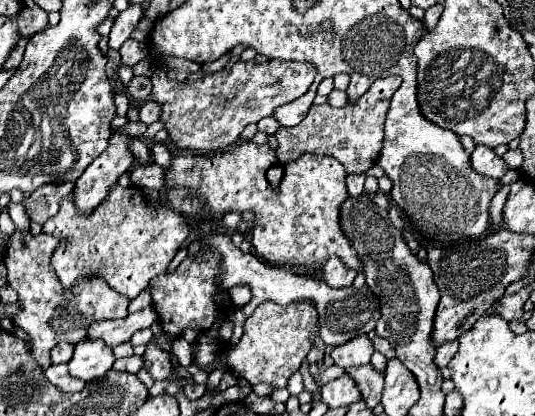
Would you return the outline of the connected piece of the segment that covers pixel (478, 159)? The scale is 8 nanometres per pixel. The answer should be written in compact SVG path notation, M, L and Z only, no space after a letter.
M477 145L475 151L471 153L471 169L485 177L493 177L493 179L503 177L503 173L507 171L503 159L497 157L495 151L485 145Z

